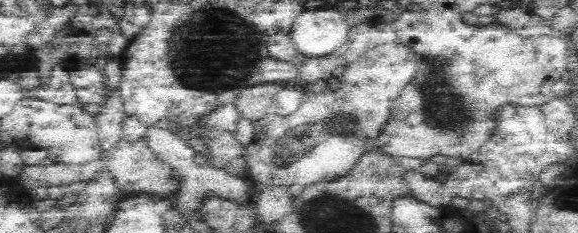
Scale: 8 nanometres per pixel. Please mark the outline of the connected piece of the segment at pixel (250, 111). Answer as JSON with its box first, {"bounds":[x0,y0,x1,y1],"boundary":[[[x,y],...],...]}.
{"bounds":[233,82,283,121],"boundary":[[[263,82],[244,87],[233,102],[240,116],[254,121],[270,112],[270,103],[275,94],[283,88],[283,82]]]}

